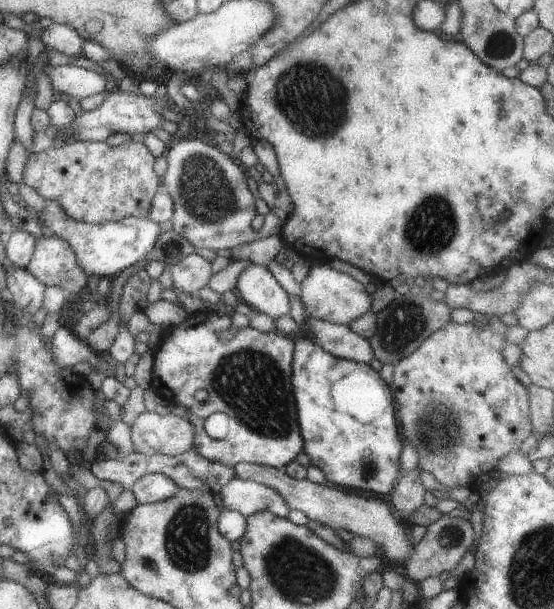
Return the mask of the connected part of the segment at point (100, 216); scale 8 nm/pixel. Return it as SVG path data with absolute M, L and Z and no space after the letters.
M70 141L60 148L28 154L22 168L21 183L30 186L44 201L54 202L72 220L98 224L127 216L146 219L150 201L160 185L159 177L153 171L154 159L141 142L128 141L111 147L104 141Z

